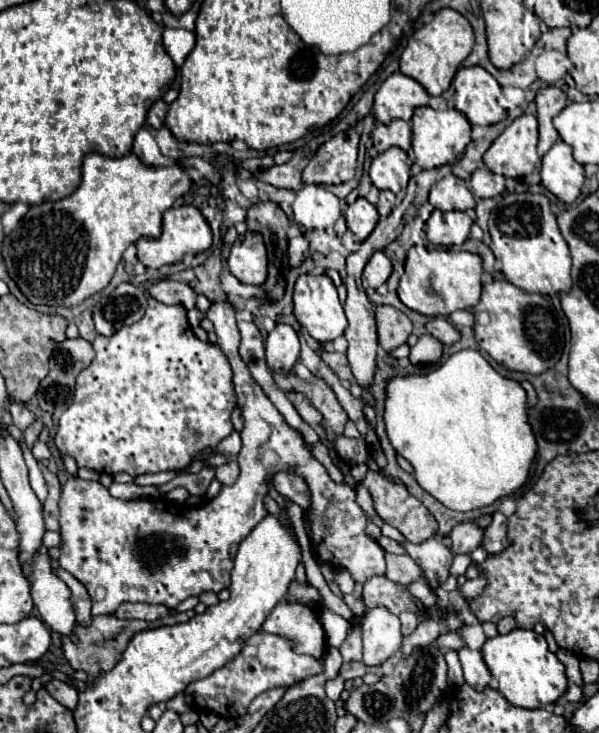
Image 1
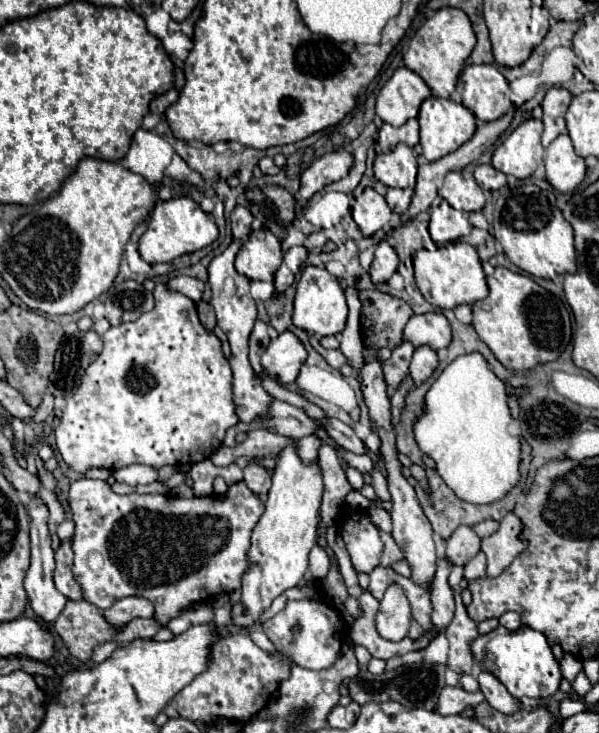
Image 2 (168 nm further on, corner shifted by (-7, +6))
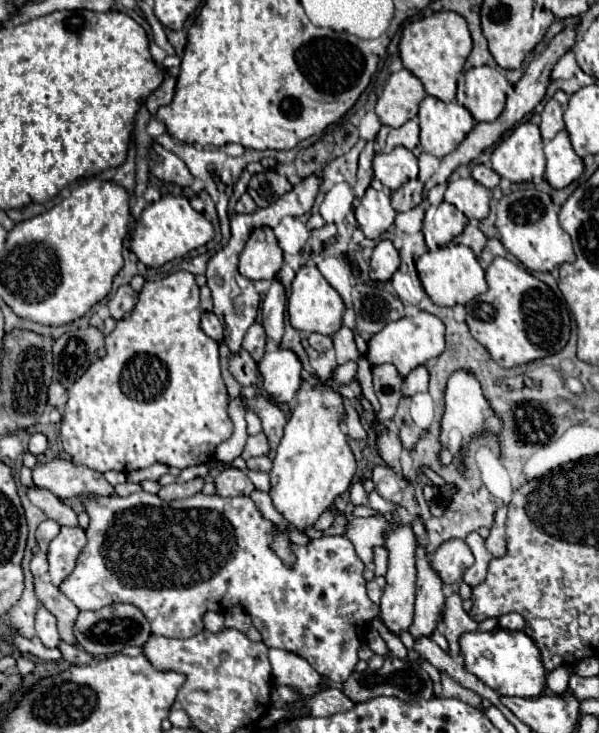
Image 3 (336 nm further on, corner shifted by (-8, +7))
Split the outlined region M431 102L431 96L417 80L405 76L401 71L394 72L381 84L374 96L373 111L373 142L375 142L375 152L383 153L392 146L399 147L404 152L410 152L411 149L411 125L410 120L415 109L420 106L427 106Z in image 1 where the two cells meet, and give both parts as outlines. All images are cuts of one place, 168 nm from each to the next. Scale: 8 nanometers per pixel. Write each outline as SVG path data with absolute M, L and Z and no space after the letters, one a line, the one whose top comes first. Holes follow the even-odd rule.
M394 72L381 84L374 96L373 120L389 124L393 119L410 121L415 109L427 106L431 96L417 80Z
M393 119L389 124L373 122L373 142L375 142L375 152L383 153L392 146L399 147L404 152L411 149L411 125L410 121Z

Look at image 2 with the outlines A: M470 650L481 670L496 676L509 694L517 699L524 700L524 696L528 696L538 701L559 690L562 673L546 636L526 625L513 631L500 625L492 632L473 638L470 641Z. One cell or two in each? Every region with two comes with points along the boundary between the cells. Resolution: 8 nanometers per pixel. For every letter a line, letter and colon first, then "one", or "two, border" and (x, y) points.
A: one

